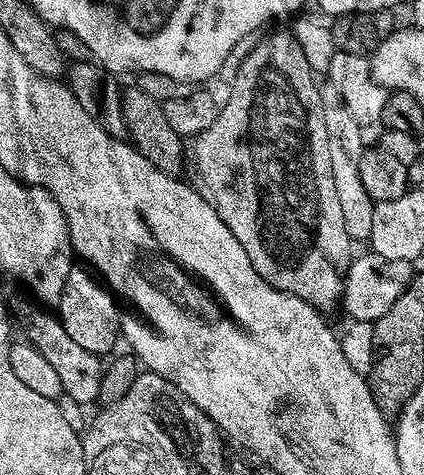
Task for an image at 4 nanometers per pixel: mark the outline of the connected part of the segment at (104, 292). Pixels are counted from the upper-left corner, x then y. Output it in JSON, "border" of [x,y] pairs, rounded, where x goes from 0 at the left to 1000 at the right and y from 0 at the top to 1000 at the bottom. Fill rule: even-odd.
{"border":[[[175,558],[167,575],[158,575],[158,594],[149,600],[144,632],[134,636],[130,655],[142,669],[149,693],[158,693],[158,703],[191,733],[205,735],[205,743],[231,752],[255,749],[269,737],[264,731],[274,726],[276,714],[281,722],[288,712],[288,648],[267,615],[208,560]]]}

